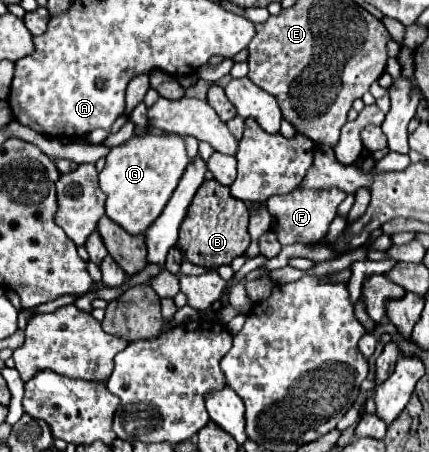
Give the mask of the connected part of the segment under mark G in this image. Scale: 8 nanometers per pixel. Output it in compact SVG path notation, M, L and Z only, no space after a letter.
M134 135L126 143L112 147L106 167L100 171L100 189L106 193L106 215L132 235L146 233L172 197L186 165L186 143L182 135Z

